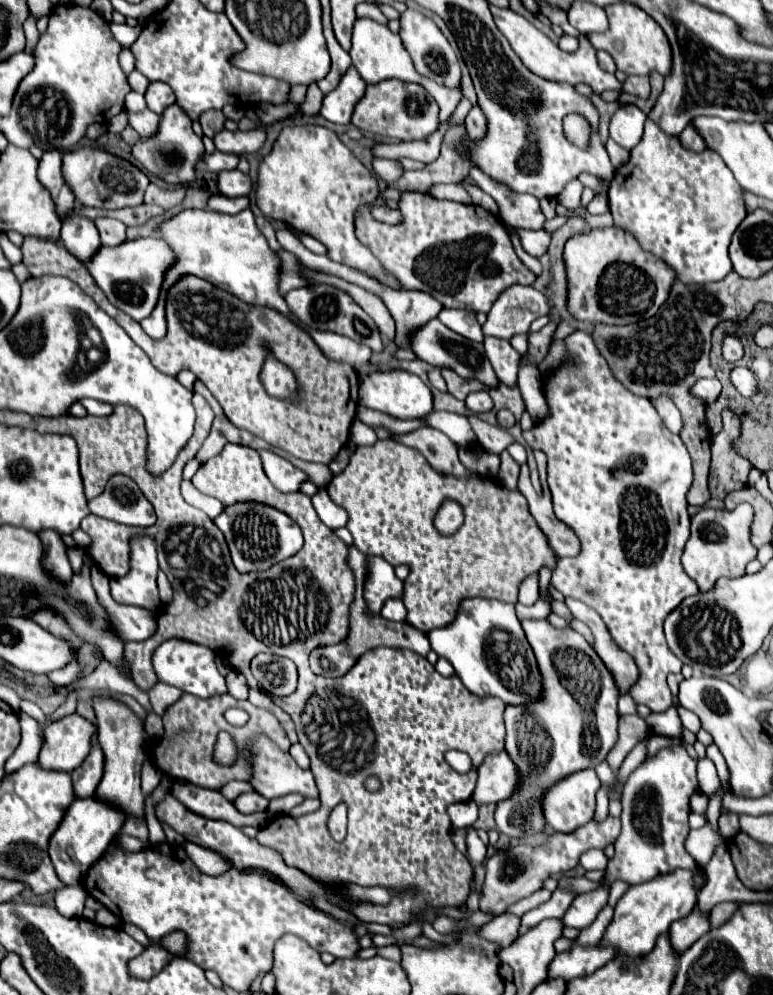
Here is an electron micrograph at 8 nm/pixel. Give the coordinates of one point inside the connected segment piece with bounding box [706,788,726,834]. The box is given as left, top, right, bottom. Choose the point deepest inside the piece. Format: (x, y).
(713, 812)

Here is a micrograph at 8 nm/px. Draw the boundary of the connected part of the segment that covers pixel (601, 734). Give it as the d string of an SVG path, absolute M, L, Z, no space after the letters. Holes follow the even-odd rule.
M522 620L522 628L526 632L528 644L534 650L540 676L544 680L544 692L540 692L540 698L536 704L506 704L504 710L504 724L506 724L506 750L520 768L522 774L522 788L512 796L512 800L504 800L496 808L496 826L500 832L504 832L510 838L522 838L524 834L538 834L544 830L544 816L540 808L540 796L544 790L558 782L560 778L584 770L584 768L596 768L610 748L616 744L618 738L618 690L612 680L612 674L608 668L598 660L594 648L572 628L558 630L548 620ZM570 688L576 688L580 704L576 700L576 694L570 692Z

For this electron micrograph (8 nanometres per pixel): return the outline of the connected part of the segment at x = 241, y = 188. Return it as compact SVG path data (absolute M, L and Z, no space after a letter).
M240 170L220 172L218 174L218 192L228 198L236 196L248 196L252 190L252 182L248 174L242 174Z

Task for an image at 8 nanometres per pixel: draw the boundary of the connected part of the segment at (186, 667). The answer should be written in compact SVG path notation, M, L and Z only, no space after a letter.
M166 640L162 646L156 648L152 662L154 662L154 670L160 678L160 682L176 686L188 694L198 696L198 698L212 698L212 696L228 692L226 680L218 672L214 658L216 658L214 652L200 644L192 644L186 640Z

